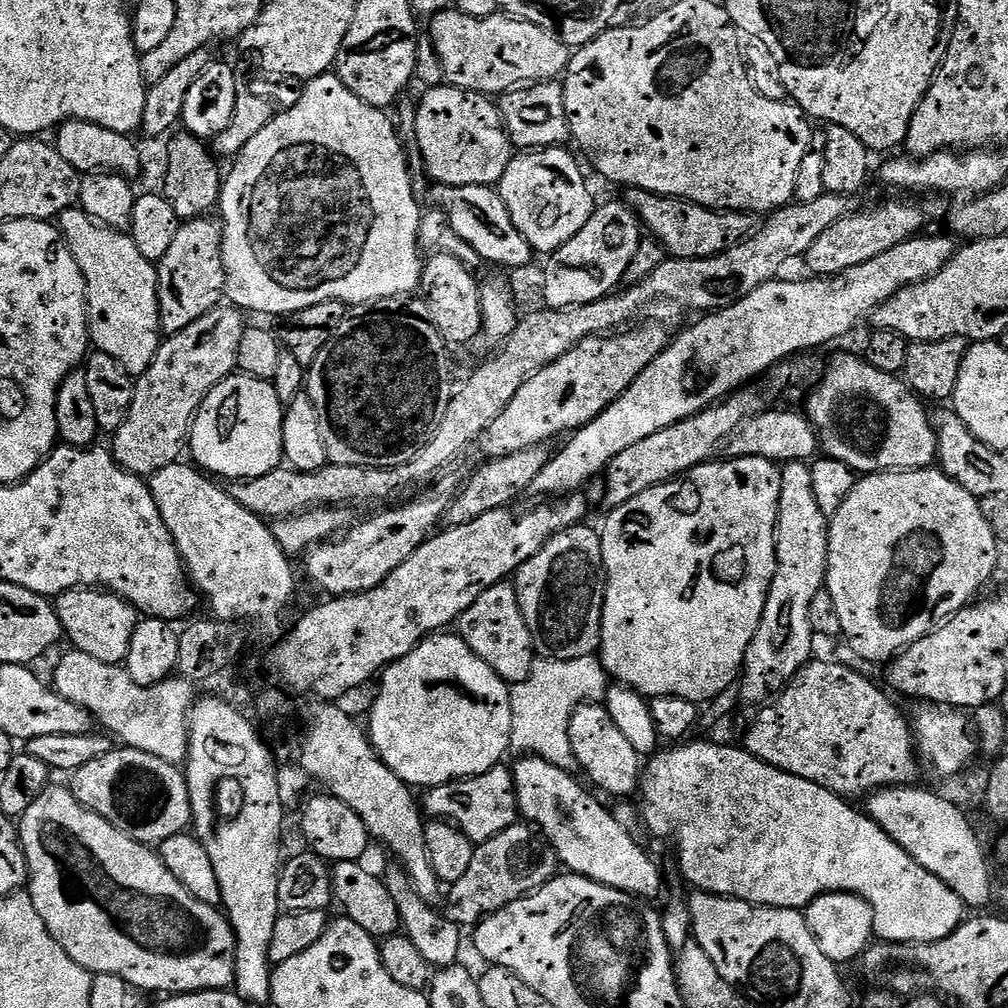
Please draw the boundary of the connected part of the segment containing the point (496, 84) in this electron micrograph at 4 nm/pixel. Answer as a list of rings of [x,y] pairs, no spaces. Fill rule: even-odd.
[[[449,6],[443,11],[437,11],[431,20],[432,25],[428,28],[432,35],[430,43],[442,64],[445,81],[454,88],[464,88],[468,92],[496,98],[533,82],[555,81],[565,75],[570,63],[568,45],[562,43],[554,34],[542,30],[542,26],[534,26],[534,22],[520,20],[517,16],[497,14],[486,18],[470,18],[470,14],[462,14],[455,7]]]

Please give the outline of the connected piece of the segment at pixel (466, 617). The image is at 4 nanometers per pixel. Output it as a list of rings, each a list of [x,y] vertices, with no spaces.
[[[501,582],[490,586],[460,616],[458,634],[470,646],[494,674],[498,674],[505,684],[511,686],[522,682],[532,672],[532,666],[538,657],[532,648],[530,626],[526,626],[526,618],[522,618],[522,610],[518,606],[518,594],[511,583]]]

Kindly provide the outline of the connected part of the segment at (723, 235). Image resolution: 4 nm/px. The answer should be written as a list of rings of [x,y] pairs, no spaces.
[[[632,190],[627,193],[626,203],[636,213],[641,225],[648,228],[651,235],[675,259],[693,260],[694,258],[710,258],[724,252],[733,244],[740,243],[753,231],[753,217],[747,212],[729,212],[719,208],[704,208],[700,204],[692,204],[689,200],[678,200],[666,196],[656,196],[653,192]]]

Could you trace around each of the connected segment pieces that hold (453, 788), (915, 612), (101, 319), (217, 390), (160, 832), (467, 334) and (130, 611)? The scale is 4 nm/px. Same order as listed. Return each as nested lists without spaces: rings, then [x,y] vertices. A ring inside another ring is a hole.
[[[497,766],[486,770],[486,774],[467,776],[465,780],[451,780],[449,784],[440,784],[427,789],[422,796],[422,808],[429,817],[449,821],[460,828],[479,846],[490,838],[502,834],[512,824],[517,823],[516,783],[512,777],[512,768]]]
[[[931,467],[861,475],[856,481],[854,490],[850,490],[850,494],[844,499],[842,506],[830,518],[828,526],[826,587],[830,598],[834,598],[834,606],[838,610],[838,618],[842,622],[842,633],[847,637],[846,643],[854,650],[854,654],[858,654],[863,660],[869,662],[891,661],[923,636],[929,636],[948,617],[953,616],[956,612],[961,612],[981,595],[981,593],[979,594],[980,587],[996,572],[996,551],[998,551],[998,545],[994,538],[994,530],[990,530],[990,522],[986,522],[986,518],[982,518],[979,499],[968,493],[962,486],[958,486],[958,482],[951,480],[945,472]]]
[[[67,208],[58,218],[60,235],[76,256],[88,295],[88,335],[91,343],[110,358],[118,358],[133,378],[150,366],[162,343],[157,265],[142,258],[131,235],[106,228],[89,218],[84,209]]]
[[[243,374],[227,376],[222,383],[214,386],[214,390],[210,390],[192,421],[191,459],[205,473],[216,478],[225,476],[228,482],[253,480],[273,472],[281,467],[284,460],[284,409],[285,405],[281,404],[271,382]]]
[[[113,747],[112,751],[102,754],[102,758],[94,758],[94,762],[86,762],[86,766],[71,773],[70,780],[74,798],[78,798],[82,806],[106,818],[106,822],[110,822],[139,844],[159,846],[166,838],[185,831],[192,823],[192,803],[188,793],[187,775],[177,765],[162,762],[162,758],[154,758],[154,754],[146,754],[137,748]]]
[[[441,252],[431,253],[423,261],[420,270],[419,295],[422,297],[428,319],[438,330],[445,344],[468,344],[478,336],[480,322],[480,285],[479,279],[472,277],[473,269],[458,258]]]
[[[75,588],[66,590],[55,597],[54,607],[60,619],[61,633],[69,640],[71,647],[82,654],[90,654],[90,658],[98,658],[103,664],[123,665],[130,654],[130,638],[134,638],[134,630],[138,623],[138,613],[133,604],[128,604],[121,596],[115,596],[107,590],[95,588]]]

